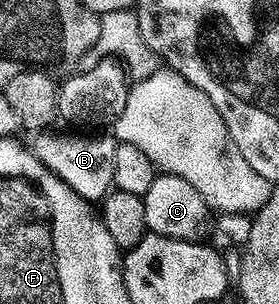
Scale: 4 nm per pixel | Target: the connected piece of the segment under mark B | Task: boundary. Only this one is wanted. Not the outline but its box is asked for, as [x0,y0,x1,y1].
[33,129,120,201]

